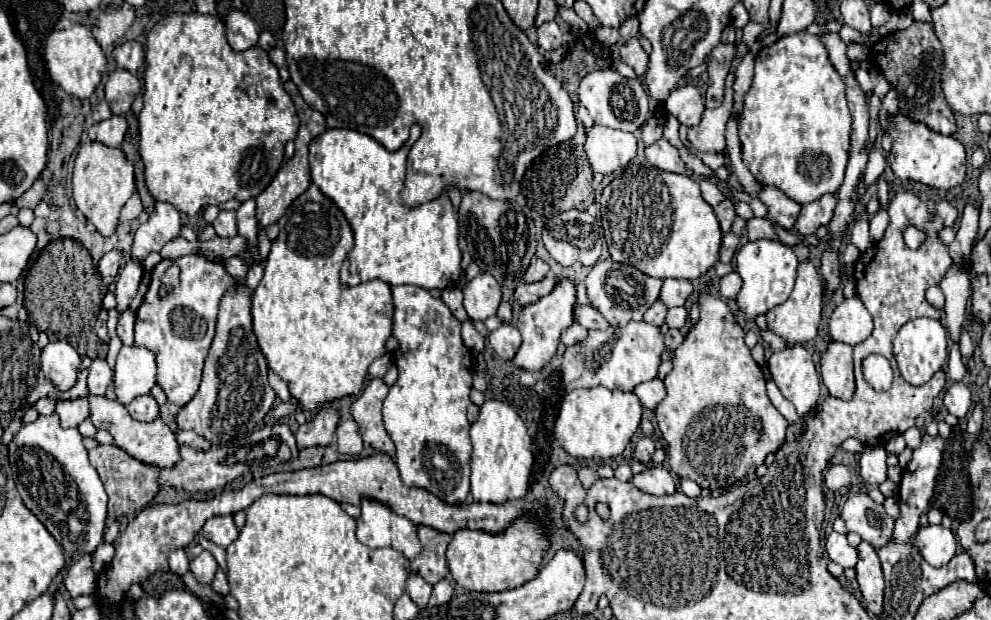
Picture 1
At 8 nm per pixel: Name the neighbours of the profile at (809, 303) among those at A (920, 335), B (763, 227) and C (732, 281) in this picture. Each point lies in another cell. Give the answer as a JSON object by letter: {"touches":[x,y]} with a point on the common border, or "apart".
{"A":"apart","B":"apart","C":"apart"}

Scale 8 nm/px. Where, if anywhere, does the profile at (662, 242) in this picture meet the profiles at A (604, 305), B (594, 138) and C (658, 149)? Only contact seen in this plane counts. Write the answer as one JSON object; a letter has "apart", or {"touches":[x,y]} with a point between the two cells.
{"A":{"touches":[636,268]},"B":{"touches":[624,167]},"C":{"touches":[665,170]}}

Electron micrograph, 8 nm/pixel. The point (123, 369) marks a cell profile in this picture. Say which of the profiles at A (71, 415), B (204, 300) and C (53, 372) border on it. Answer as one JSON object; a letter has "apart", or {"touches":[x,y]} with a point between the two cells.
{"A":"apart","B":{"touches":[154,358]},"C":"apart"}

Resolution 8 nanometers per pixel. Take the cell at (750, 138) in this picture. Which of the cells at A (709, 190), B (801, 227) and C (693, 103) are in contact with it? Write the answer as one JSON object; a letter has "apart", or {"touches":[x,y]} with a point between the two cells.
{"A":"apart","B":{"touches":[819,197]},"C":"apart"}

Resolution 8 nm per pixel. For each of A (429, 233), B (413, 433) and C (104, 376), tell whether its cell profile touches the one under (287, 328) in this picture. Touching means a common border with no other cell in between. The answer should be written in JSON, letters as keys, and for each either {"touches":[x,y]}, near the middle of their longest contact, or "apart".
{"A":{"touches":[353,242]},"B":{"touches":[393,310]},"C":"apart"}

